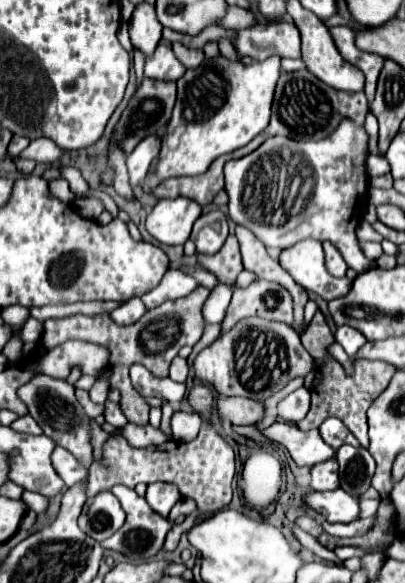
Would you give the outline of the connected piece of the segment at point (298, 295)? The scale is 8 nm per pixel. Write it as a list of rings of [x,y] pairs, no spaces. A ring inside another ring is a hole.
[[[236,226],[236,238],[240,242],[240,250],[242,250],[242,262],[244,268],[254,272],[258,278],[262,280],[270,280],[270,282],[278,282],[282,288],[286,288],[294,300],[294,324],[292,328],[298,334],[304,334],[306,330],[306,322],[304,322],[304,304],[308,302],[308,292],[304,288],[300,288],[292,276],[280,268],[280,264],[268,256],[264,244],[260,244],[260,240],[256,240],[256,236],[252,236],[252,232],[248,228]]]

